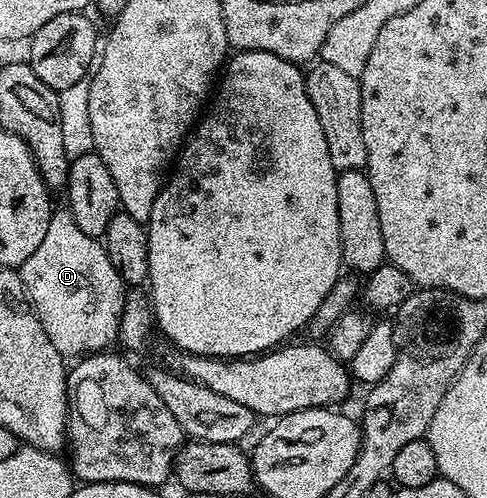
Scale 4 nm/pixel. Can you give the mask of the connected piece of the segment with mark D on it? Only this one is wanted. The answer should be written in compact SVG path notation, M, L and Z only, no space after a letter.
M60 208L52 213L45 240L41 240L37 252L18 271L31 309L57 352L64 356L83 356L92 348L110 347L107 345L118 339L128 287L117 268L113 268L113 260L109 260L102 241L85 236L77 228L70 210Z

